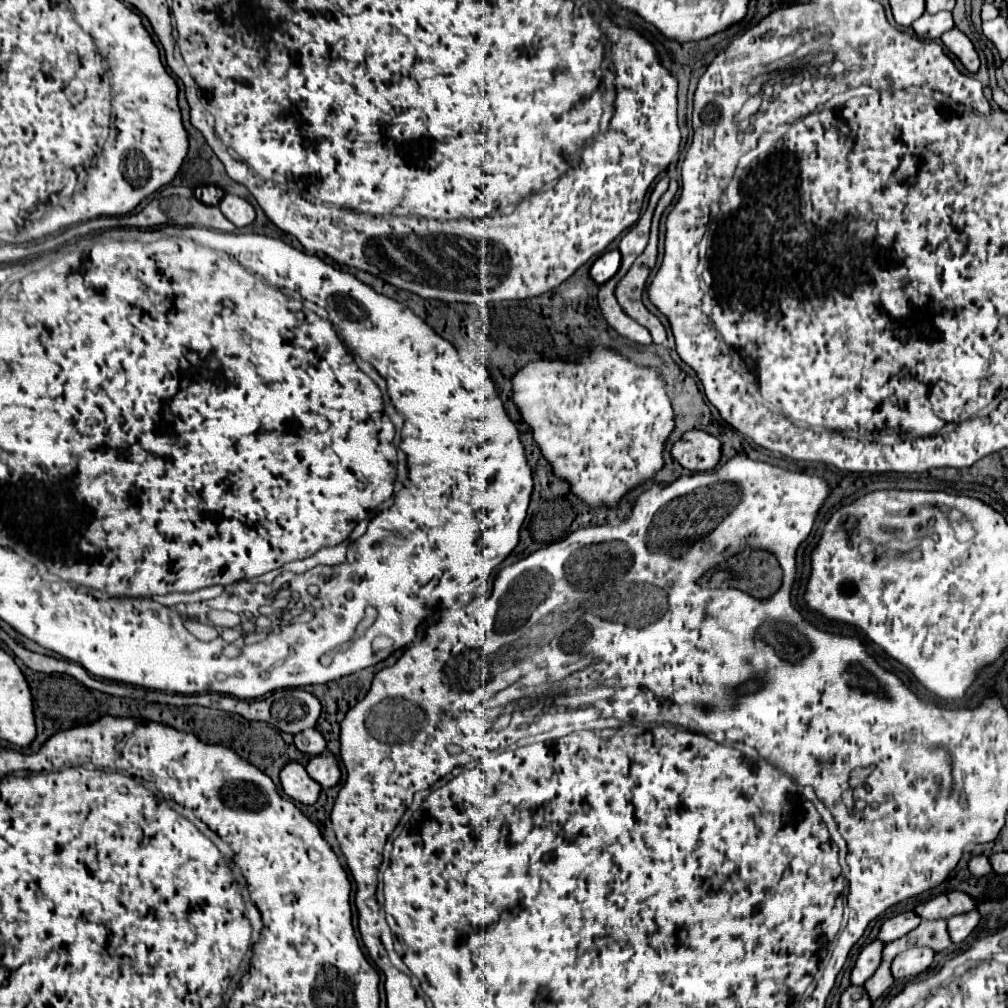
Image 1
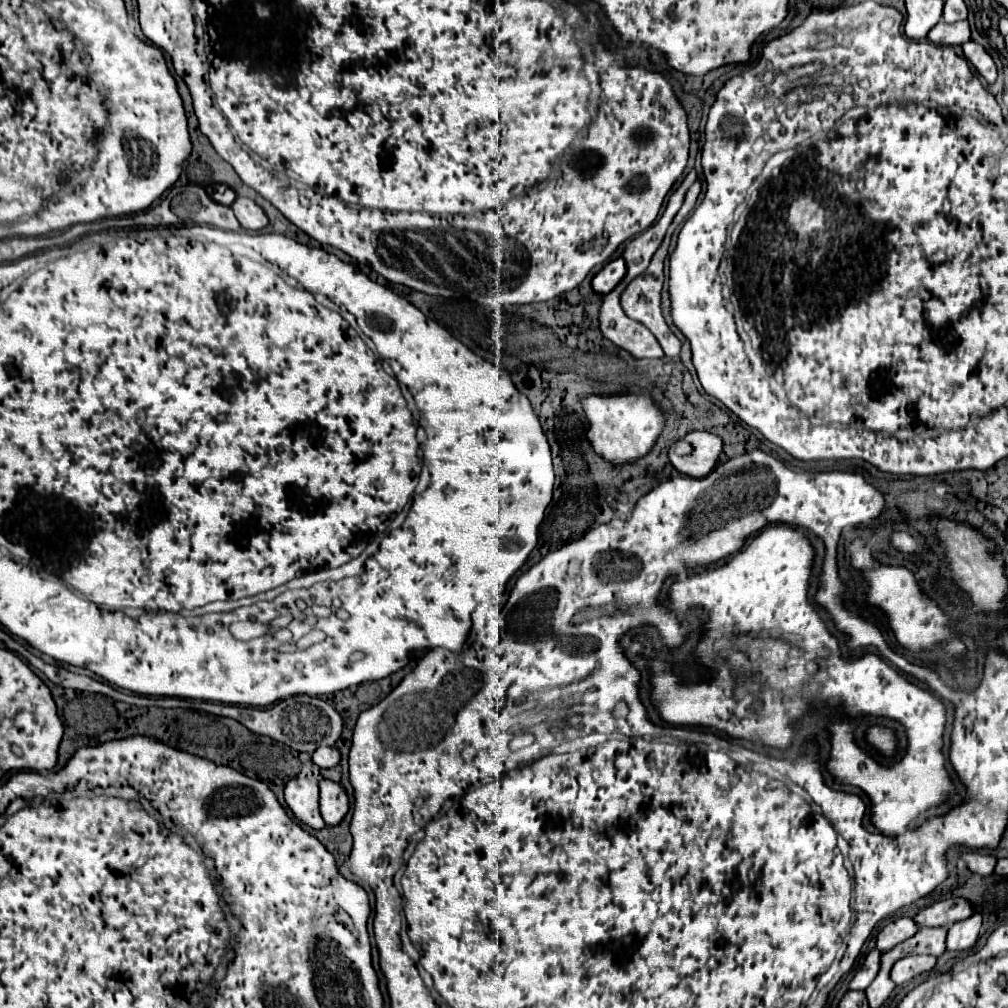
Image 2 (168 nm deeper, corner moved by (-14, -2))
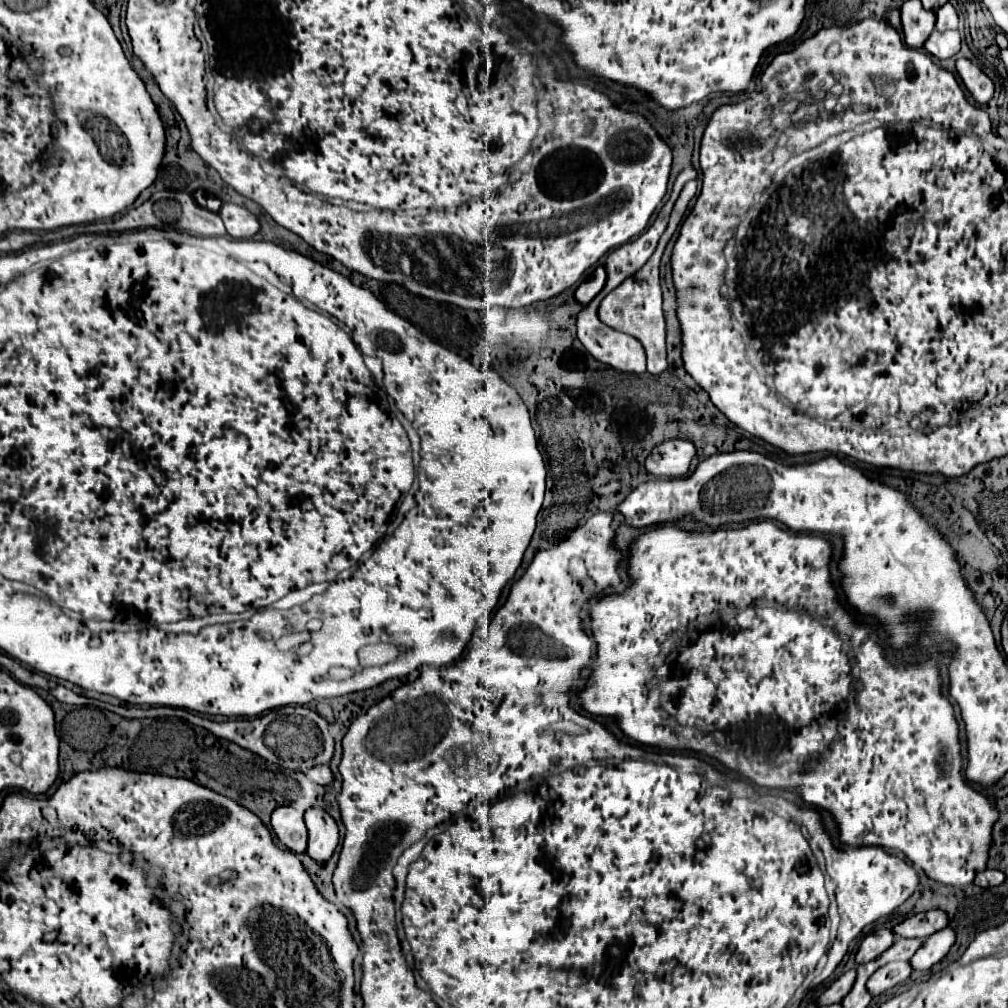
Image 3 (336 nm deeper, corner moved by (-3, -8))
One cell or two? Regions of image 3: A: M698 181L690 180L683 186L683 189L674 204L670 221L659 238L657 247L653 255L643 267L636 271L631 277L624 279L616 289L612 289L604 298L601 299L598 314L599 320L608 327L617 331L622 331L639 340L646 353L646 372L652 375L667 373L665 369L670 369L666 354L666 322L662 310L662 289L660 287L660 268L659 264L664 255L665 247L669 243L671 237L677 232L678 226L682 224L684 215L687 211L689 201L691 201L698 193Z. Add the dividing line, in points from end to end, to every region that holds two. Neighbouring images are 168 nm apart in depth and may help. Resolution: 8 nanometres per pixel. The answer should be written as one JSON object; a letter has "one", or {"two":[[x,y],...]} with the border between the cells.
{"A":"one"}

